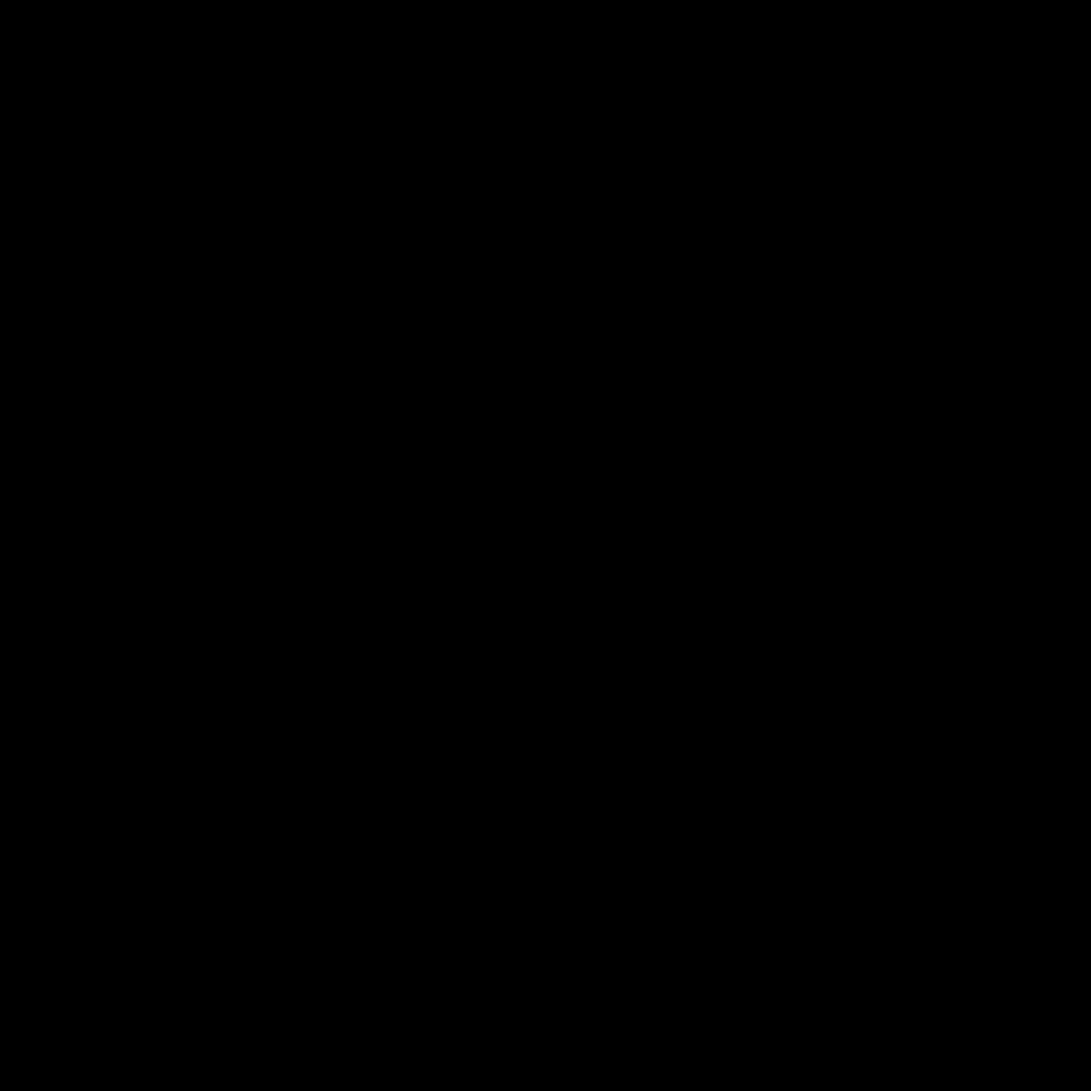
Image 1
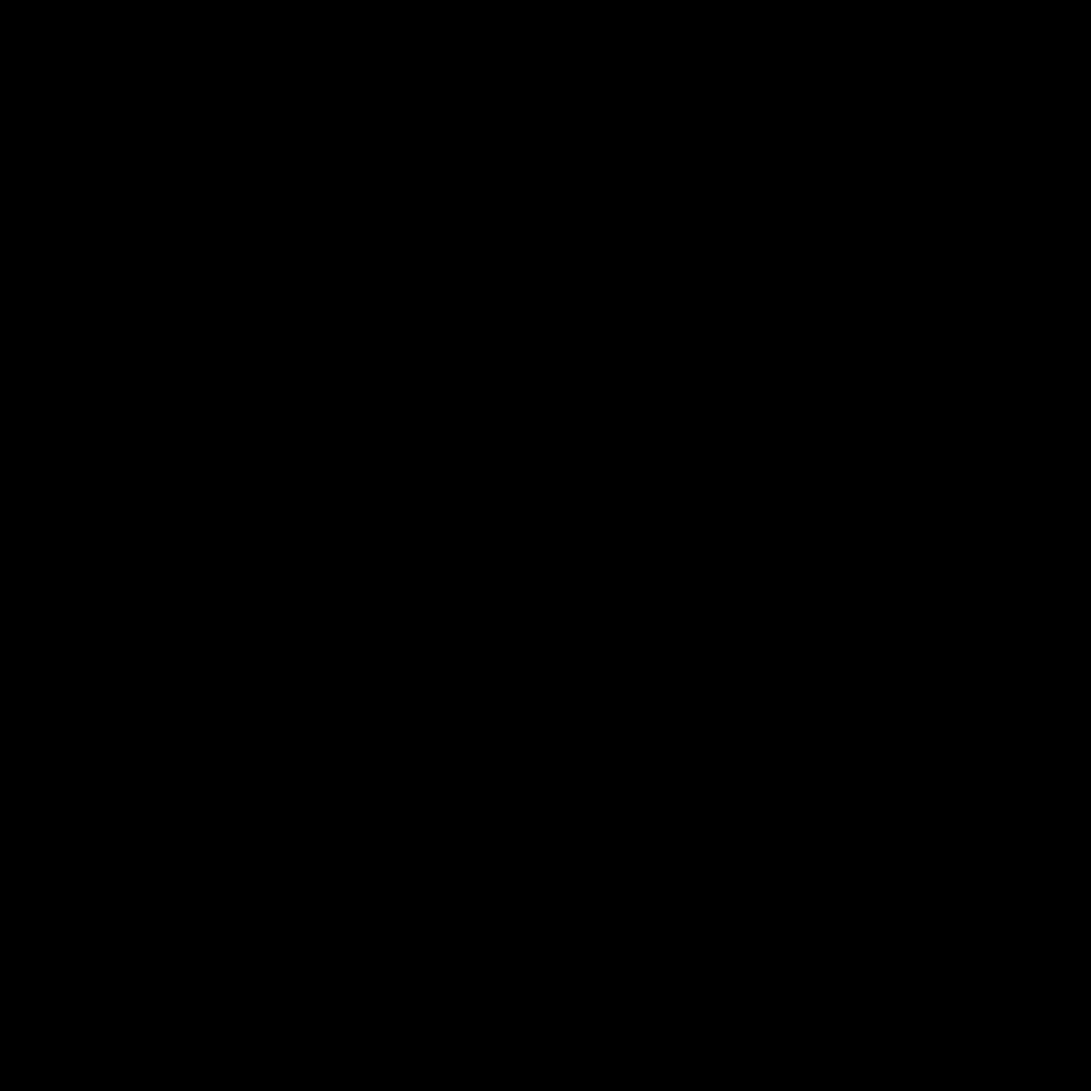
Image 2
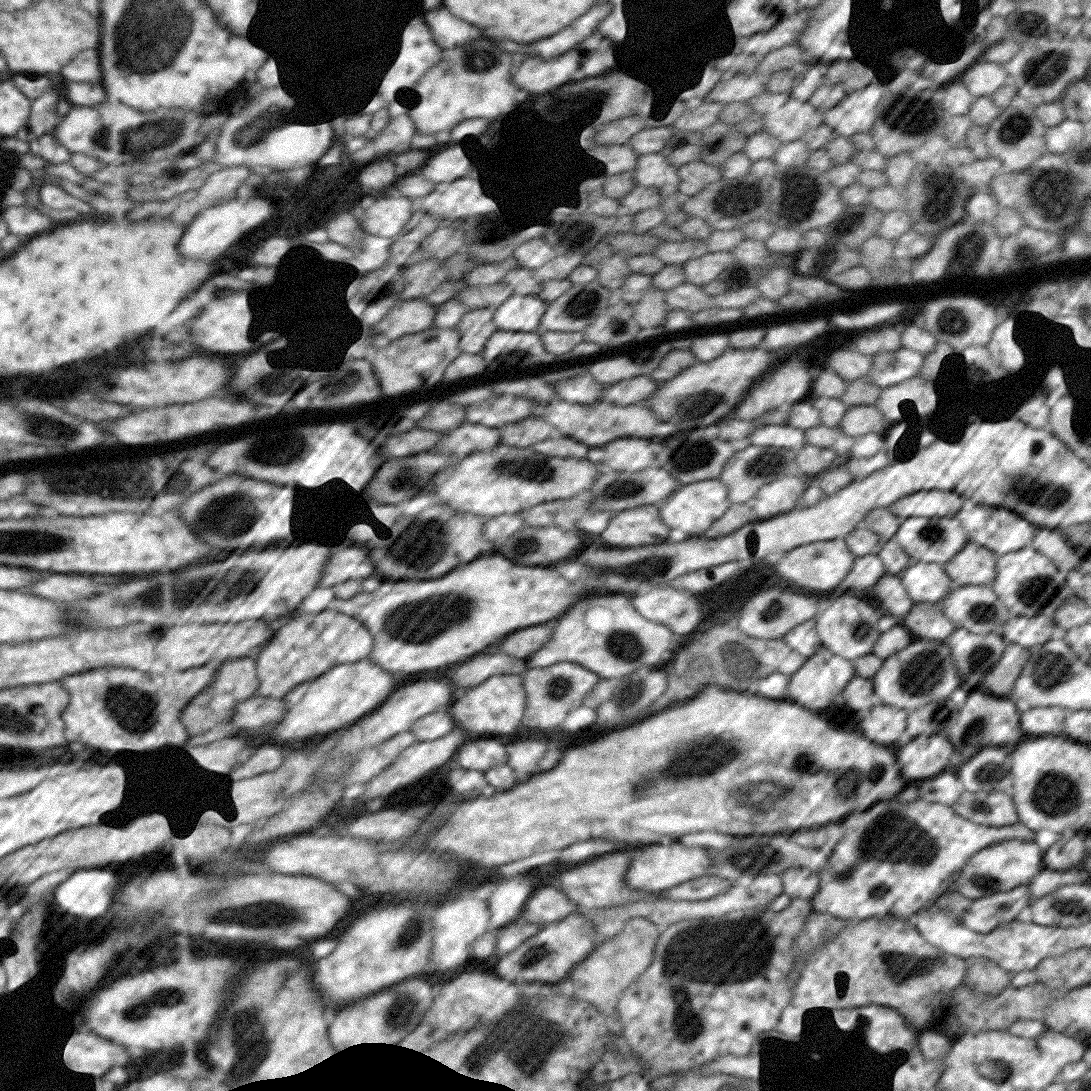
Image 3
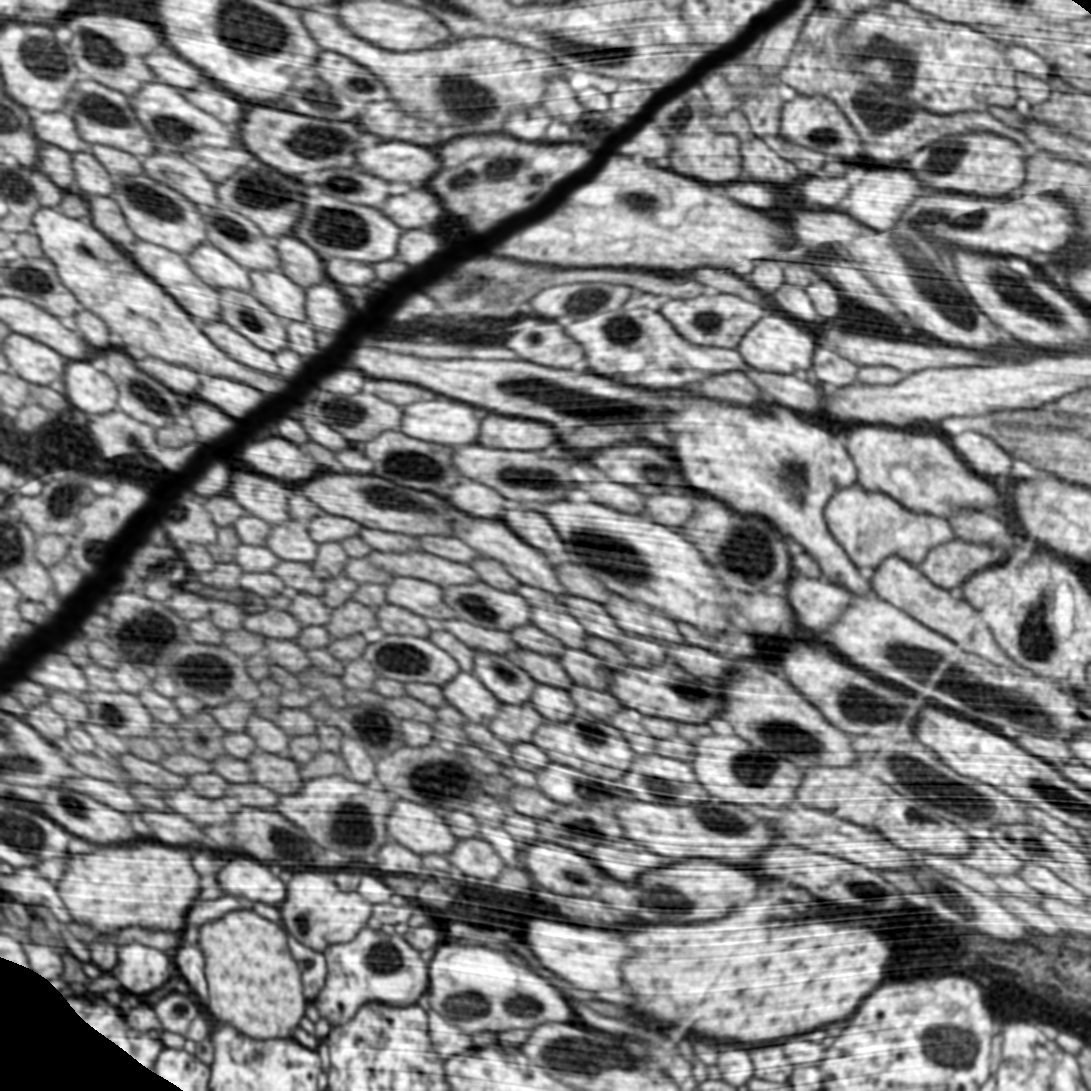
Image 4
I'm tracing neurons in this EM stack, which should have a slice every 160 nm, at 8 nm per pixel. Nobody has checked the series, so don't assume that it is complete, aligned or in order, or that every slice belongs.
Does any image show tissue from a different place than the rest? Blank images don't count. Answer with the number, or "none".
none

